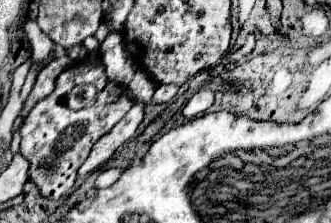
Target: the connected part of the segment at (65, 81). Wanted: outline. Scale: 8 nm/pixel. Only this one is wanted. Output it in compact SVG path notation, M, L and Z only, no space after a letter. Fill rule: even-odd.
M96 59L94 65L88 61L76 61L74 65L64 69L56 77L56 89L34 105L20 129L20 151L30 161L28 177L32 183L38 185L40 195L44 195L46 199L60 199L62 195L66 195L72 189L76 173L84 159L90 155L94 143L128 113L128 107L132 107L132 103L134 101L126 87L108 81L102 59ZM78 83L94 83L98 89L98 97L94 105L82 111L72 111L66 107L66 95Z

